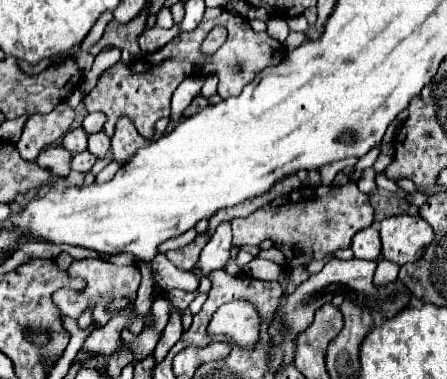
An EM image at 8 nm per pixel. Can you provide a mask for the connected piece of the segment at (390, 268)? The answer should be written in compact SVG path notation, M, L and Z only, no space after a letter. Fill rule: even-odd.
M385 259L379 261L377 271L375 271L375 281L377 281L377 285L395 281L397 275L399 275L399 265L395 265L395 263L391 263L391 261L385 261Z

